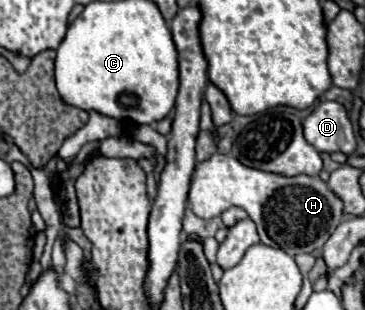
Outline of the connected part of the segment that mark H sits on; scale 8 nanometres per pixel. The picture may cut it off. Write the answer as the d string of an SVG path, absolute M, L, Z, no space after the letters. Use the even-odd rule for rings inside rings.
M213 154L209 160L199 162L193 172L189 188L189 208L199 218L219 216L231 206L247 210L251 220L257 224L261 242L287 252L289 256L305 254L323 248L331 232L341 224L343 204L329 190L319 176L279 176L255 168L243 166L239 160L227 154Z

